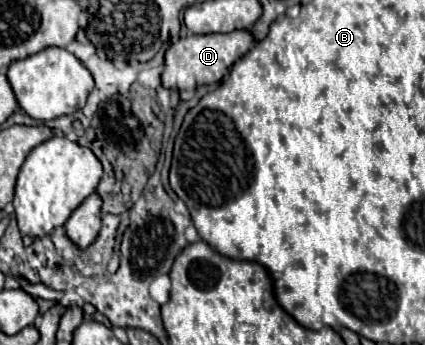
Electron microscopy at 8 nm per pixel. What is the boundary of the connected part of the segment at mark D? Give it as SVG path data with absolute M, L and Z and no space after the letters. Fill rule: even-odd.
M249 29L219 33L219 35L187 35L171 45L165 53L163 87L167 89L195 89L207 83L219 83L239 57L243 57L255 45L253 33Z

